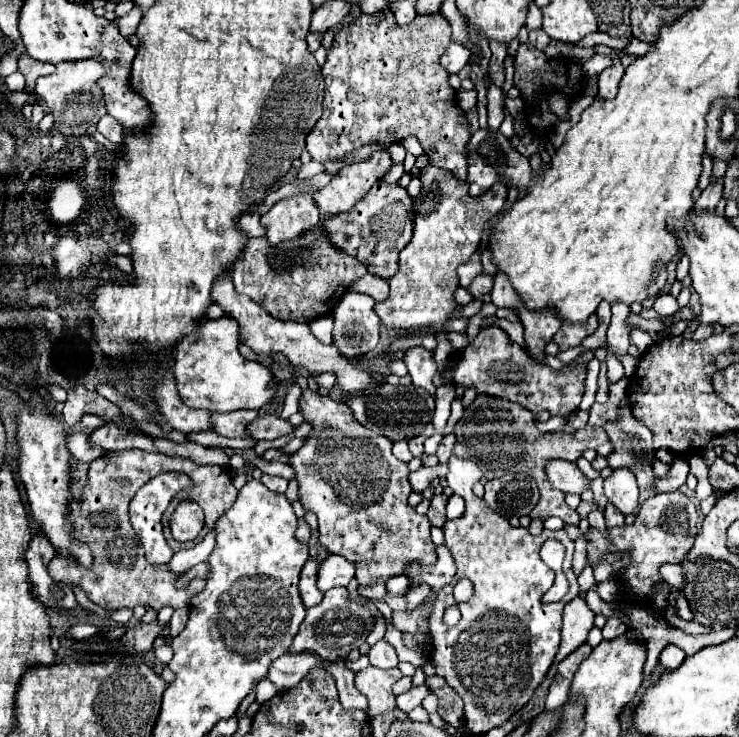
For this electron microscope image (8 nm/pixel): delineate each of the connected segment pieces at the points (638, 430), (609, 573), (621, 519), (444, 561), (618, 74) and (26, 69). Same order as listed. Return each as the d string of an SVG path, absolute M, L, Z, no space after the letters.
M630 406L619 408L619 420L607 422L605 430L615 444L615 452L607 458L609 468L627 466L637 476L639 490L649 490L655 480L651 470L653 452L649 452L653 446L651 431L633 416Z
M601 562L597 566L593 566L593 574L595 574L595 580L597 582L603 582L603 580L611 580L613 578L613 566L607 564L607 562Z
M607 504L605 506L605 524L607 524L607 528L623 526L625 524L625 516L621 516L621 512L617 512L617 508L613 508L613 504Z
M445 545L436 547L437 561L434 566L423 567L416 563L409 564L404 574L414 581L420 581L432 586L433 591L441 589L454 578L457 566L449 549Z
M613 56L613 66L609 66L607 70L603 70L599 74L599 92L597 92L597 98L599 100L611 100L615 94L617 94L617 86L619 86L619 80L623 78L623 72L625 68L621 66L619 58Z
M21 52L17 62L19 62L19 72L25 76L25 92L33 92L37 78L55 72L53 64L49 64L49 62L37 62L27 52Z

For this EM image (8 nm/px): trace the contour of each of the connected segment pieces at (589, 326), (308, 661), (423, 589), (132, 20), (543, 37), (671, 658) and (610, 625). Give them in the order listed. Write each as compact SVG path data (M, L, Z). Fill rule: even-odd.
M593 314L585 324L563 324L553 340L561 346L561 350L569 350L569 348L581 346L583 338L593 334L597 330L597 326L599 326L599 322L597 322L597 316Z
M309 652L303 654L285 654L273 660L269 668L269 680L285 680L285 688L295 688L303 676L313 668L319 666L321 658L319 656L309 656Z
M421 584L417 590L413 590L413 592L409 592L407 594L407 612L413 612L415 608L417 608L417 604L421 604L423 600L425 600L425 596L429 594L429 586L427 584Z
M135 6L129 14L125 14L123 18L117 20L117 26L119 26L119 30L121 30L121 34L123 34L125 38L129 38L129 36L135 34L135 28L137 28L141 16L143 16L143 10L141 10L139 6Z
M540 28L529 32L529 41L537 47L537 49L544 51L550 43L551 38Z
M675 644L665 646L663 652L661 652L661 658L659 658L659 662L663 664L663 668L667 668L667 670L677 668L683 660L685 660L685 652L679 646L675 646Z
M607 618L607 624L603 628L605 640L611 640L613 636L621 636L621 620L619 618Z

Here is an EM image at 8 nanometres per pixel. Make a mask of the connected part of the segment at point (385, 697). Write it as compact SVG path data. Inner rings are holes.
M369 666L369 668L355 674L355 688L363 696L367 696L371 718L385 714L385 712L391 712L395 708L395 696L391 692L391 686L401 676L403 674L399 672L399 668L381 670L381 668L375 668L375 666Z

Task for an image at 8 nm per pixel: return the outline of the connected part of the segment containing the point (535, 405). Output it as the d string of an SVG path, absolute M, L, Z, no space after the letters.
M491 326L481 330L477 338L473 338L471 344L461 352L453 364L451 378L455 386L473 386L477 394L505 398L509 402L521 404L533 414L547 410L553 416L567 416L579 408L583 398L587 364L569 364L563 368L563 372L555 372L549 366L537 364L525 352L525 348L511 342L501 328Z

